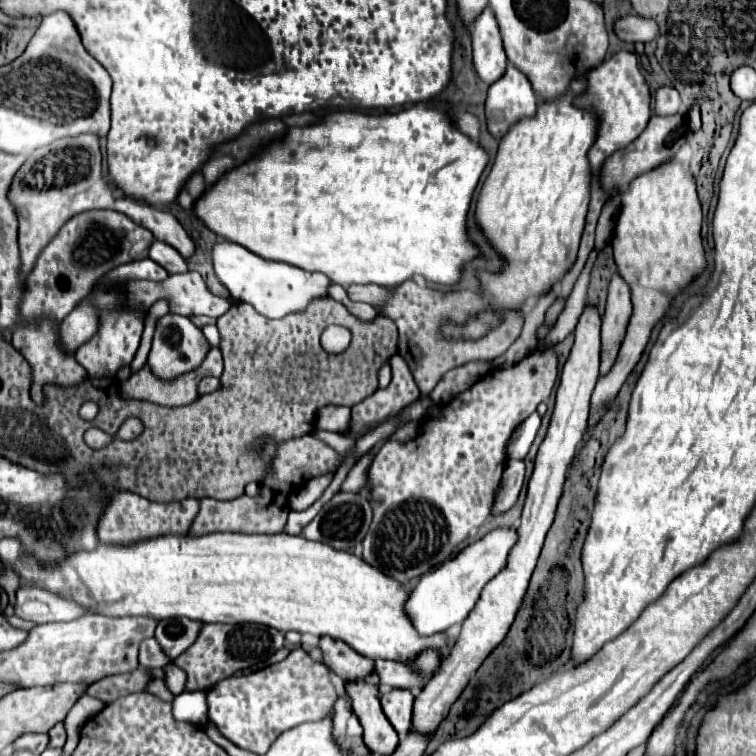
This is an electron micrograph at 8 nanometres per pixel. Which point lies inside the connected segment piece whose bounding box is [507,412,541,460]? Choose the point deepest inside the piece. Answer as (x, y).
(523, 437)

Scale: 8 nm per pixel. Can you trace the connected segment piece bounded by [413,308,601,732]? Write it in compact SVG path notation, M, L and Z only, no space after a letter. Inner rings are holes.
M585 308L585 312L579 318L577 330L575 330L575 344L571 348L571 354L563 366L561 382L557 388L557 404L551 416L551 424L547 430L547 436L543 444L539 446L535 470L529 480L527 500L521 514L521 524L517 528L517 542L509 552L505 568L485 586L481 598L477 600L475 610L471 610L469 618L465 618L461 632L451 648L451 652L441 662L439 670L433 674L433 678L421 688L421 692L415 696L413 706L413 728L419 732L435 732L439 722L449 714L451 704L459 698L463 688L469 684L471 674L481 666L481 662L501 644L505 634L509 632L509 626L513 624L513 618L523 602L523 596L527 592L527 584L531 578L531 572L537 564L545 534L549 526L553 524L557 500L563 492L563 484L567 478L567 470L571 466L573 456L577 454L577 448L583 440L587 418L589 418L589 398L593 394L595 382L599 378L599 350L601 350L601 318L595 308Z

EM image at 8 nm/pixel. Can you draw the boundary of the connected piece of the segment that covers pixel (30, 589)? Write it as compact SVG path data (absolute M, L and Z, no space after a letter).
M19 586L15 596L15 614L23 620L31 620L35 624L41 622L67 622L75 620L85 612L85 608L75 602L63 600L39 586Z

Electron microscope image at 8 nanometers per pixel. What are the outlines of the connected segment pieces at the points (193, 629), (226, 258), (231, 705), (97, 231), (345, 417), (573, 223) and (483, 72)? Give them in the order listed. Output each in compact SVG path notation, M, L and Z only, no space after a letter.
M169 618L157 624L155 638L161 650L171 660L175 660L181 652L185 652L195 642L199 628L201 628L201 622L195 622L189 618Z
M215 242L211 250L211 262L217 280L229 290L233 300L251 304L259 314L267 318L283 318L291 312L301 312L305 306L319 296L327 296L329 278L323 274L311 274L285 262L265 260L235 242Z
M293 648L283 662L215 682L207 690L207 716L217 730L239 748L265 754L281 732L303 722L325 718L333 710L335 700L337 690L329 680L327 666L313 662L303 648Z
M89 210L89 212L73 216L57 232L57 236L49 242L49 246L45 246L45 250L39 254L39 258L35 262L35 268L27 276L27 290L25 290L25 296L21 302L21 314L25 314L25 318L51 316L61 322L95 288L95 284L101 276L105 276L109 270L113 270L121 264L127 264L133 260L143 260L147 256L153 240L155 238L147 228L135 224L125 214L115 212L115 210Z
M325 406L317 412L317 428L345 434L351 428L351 408Z
M587 74L573 78L567 90L555 100L539 100L535 116L521 118L501 138L495 164L481 188L475 214L493 248L509 262L501 274L481 274L483 292L493 298L491 304L497 308L521 308L525 298L547 292L567 274L577 258L591 200L591 166L587 154L599 130L599 114L595 110L575 106L575 98L585 92Z
M485 8L471 24L471 38L473 38L473 64L477 68L475 72L485 84L493 84L503 76L507 58L503 52L497 20L489 8Z

